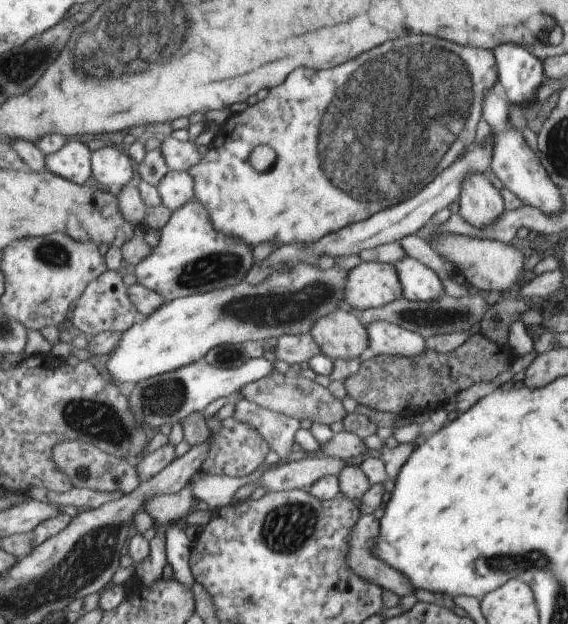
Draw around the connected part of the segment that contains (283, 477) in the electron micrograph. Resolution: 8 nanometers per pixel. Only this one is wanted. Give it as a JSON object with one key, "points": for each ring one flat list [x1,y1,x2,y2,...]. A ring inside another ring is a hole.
{"points":[[318,454,313,459,303,459,289,461,284,465,266,469,258,485,267,492,288,491,288,490,306,490,312,485,312,482,318,481,322,475,338,475,344,467,343,459,330,458]]}

